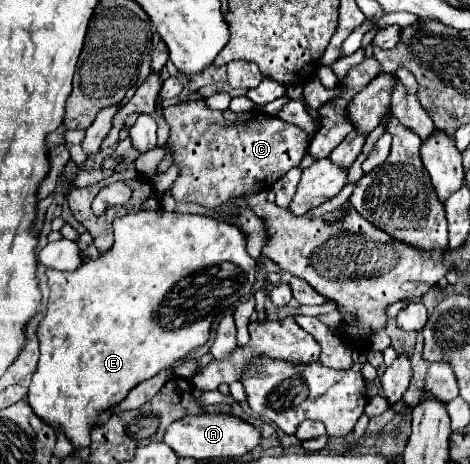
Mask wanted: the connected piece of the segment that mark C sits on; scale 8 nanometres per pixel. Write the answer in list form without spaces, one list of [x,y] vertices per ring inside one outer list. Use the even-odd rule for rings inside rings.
[[[204,100],[180,102],[176,106],[168,106],[162,110],[164,118],[170,124],[168,144],[174,150],[174,162],[180,166],[180,176],[172,184],[172,196],[176,202],[194,202],[206,208],[218,208],[226,200],[258,190],[270,190],[270,186],[282,178],[290,168],[296,168],[304,158],[310,134],[298,126],[286,124],[276,116],[268,116],[260,110],[234,114],[230,110],[210,110]]]

